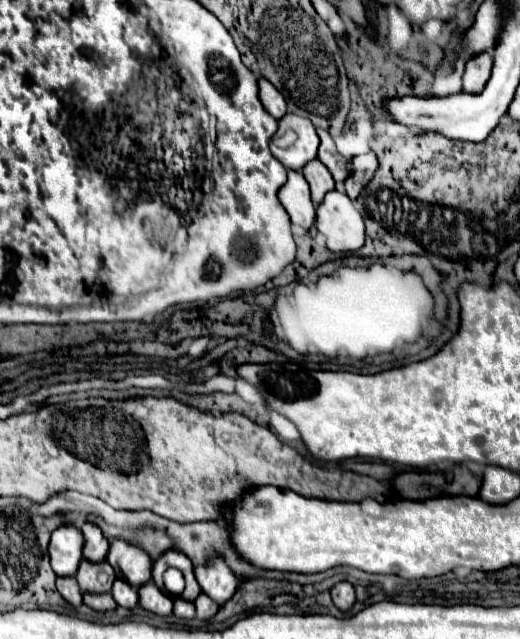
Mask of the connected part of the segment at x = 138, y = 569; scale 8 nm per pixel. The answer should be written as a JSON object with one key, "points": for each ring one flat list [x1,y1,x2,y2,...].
{"points":[[114,541,106,561,112,565,116,577,128,581,132,587,142,587,152,579,152,561,148,553,140,547,128,545,126,541]]}

